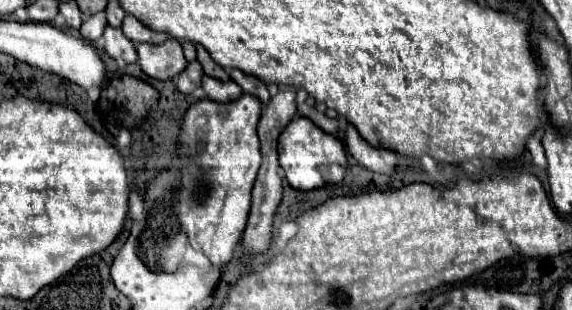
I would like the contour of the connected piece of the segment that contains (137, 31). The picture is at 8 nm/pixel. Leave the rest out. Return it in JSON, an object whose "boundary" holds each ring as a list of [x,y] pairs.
{"boundary":[[[126,16],[122,22],[122,32],[126,34],[126,38],[130,38],[134,44],[142,44],[142,42],[150,42],[152,38],[152,30],[148,26],[144,26],[140,20],[136,20],[134,16]]]}

